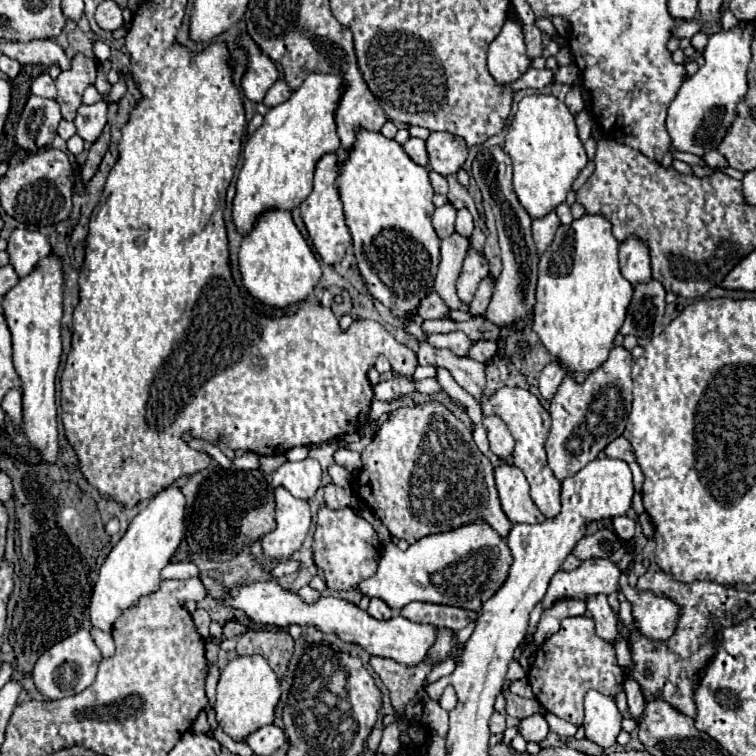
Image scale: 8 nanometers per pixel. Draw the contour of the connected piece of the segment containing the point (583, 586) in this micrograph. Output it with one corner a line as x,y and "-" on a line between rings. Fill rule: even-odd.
592,558
584,560
576,570
572,572
556,572
548,592
542,600
544,608
552,606
558,598
564,596
580,596
582,600
592,594
612,594
618,590
618,578
620,568
610,558

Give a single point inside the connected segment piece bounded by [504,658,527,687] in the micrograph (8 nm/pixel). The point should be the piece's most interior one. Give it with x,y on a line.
515,671

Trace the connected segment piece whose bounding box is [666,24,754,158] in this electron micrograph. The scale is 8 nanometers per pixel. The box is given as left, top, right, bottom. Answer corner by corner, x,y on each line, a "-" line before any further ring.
752,24
736,28
728,32
716,32
710,36
708,46
704,50
704,66
688,78
680,92
676,94
674,102
668,108
666,116
666,130
670,134
670,144
674,150
694,154
702,158
706,152
716,150
718,144
728,134
734,118
736,118
736,106
740,100
744,100
748,92
748,80
746,70
750,62
750,40
752,40

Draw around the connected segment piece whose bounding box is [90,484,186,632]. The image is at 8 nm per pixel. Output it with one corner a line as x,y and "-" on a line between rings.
170,484
160,490
150,500
150,504
140,510
130,522
126,534
104,560
100,576
94,584
90,600
90,622
94,628
110,632
112,624
116,622
120,612
124,612
124,608
136,604
140,596
156,592
156,588
160,586
160,570
170,562
184,534
184,506
186,498
182,490
176,484

